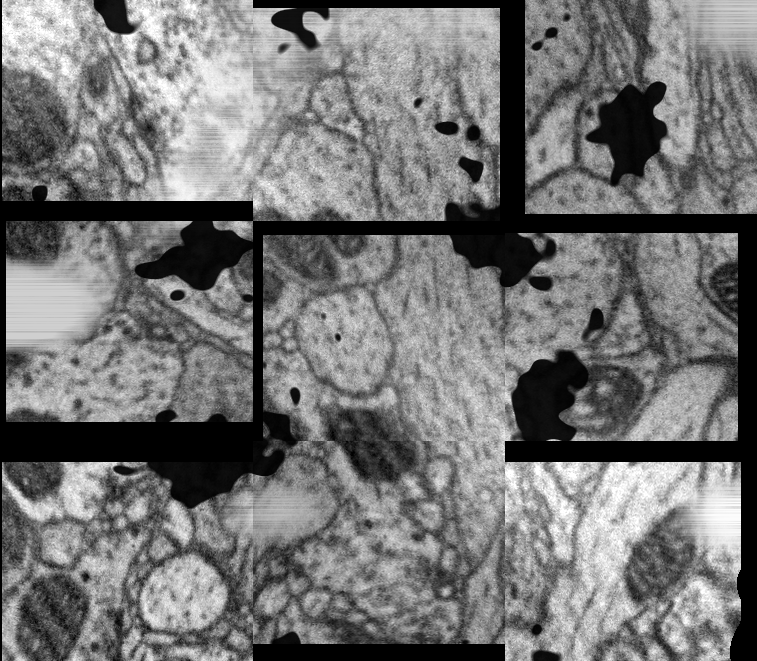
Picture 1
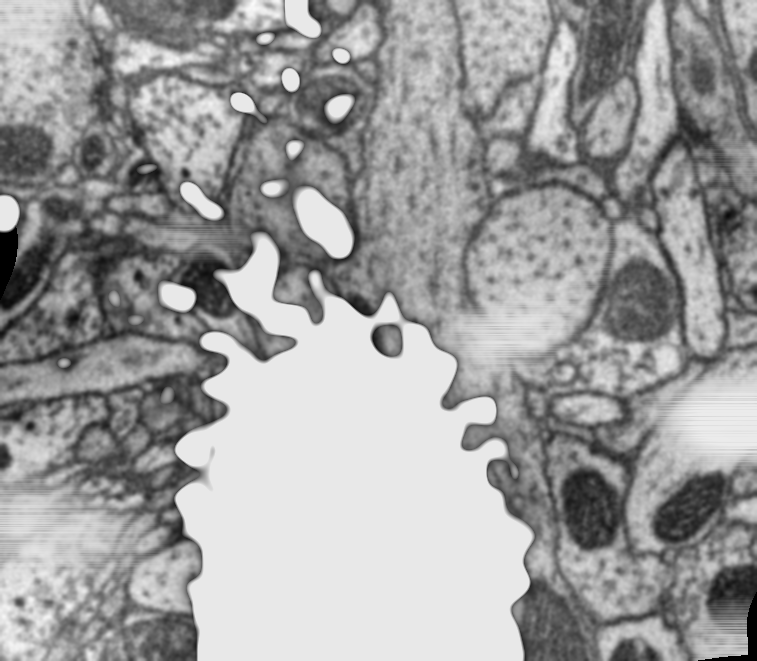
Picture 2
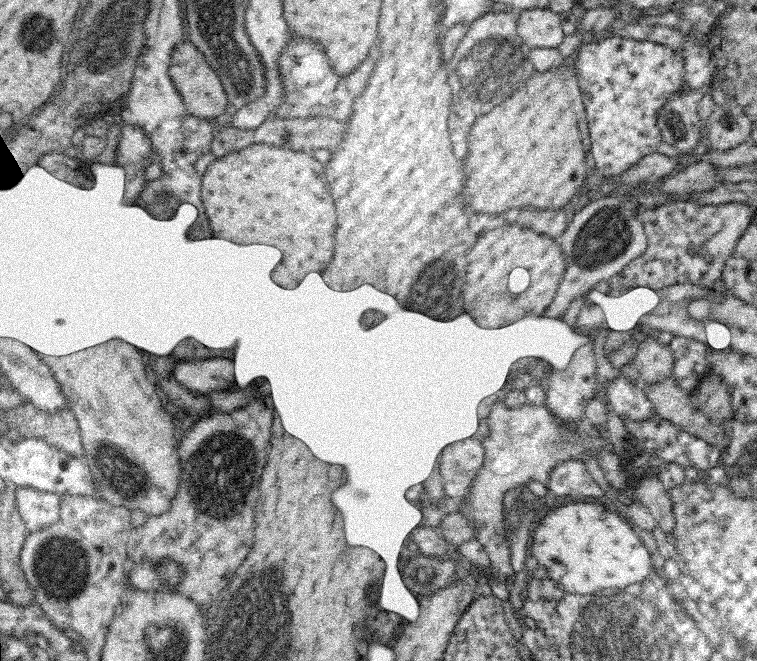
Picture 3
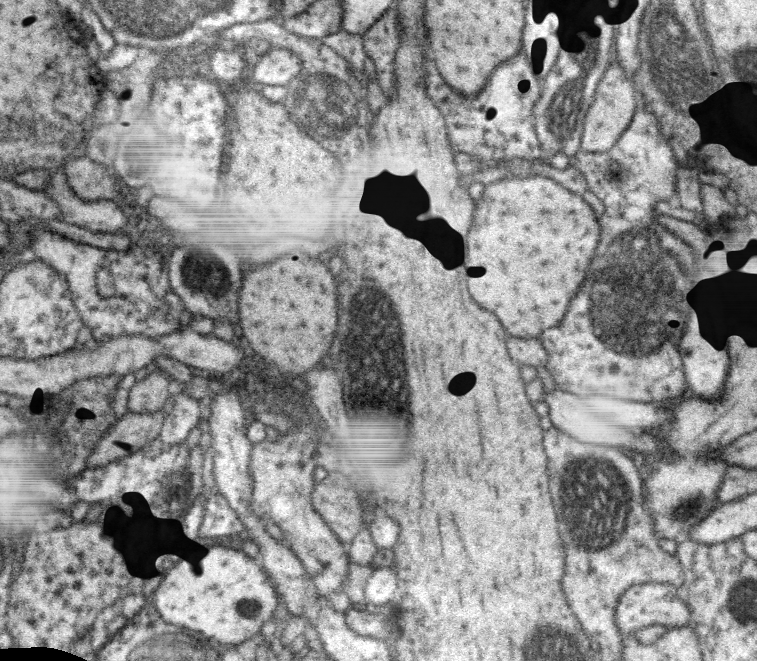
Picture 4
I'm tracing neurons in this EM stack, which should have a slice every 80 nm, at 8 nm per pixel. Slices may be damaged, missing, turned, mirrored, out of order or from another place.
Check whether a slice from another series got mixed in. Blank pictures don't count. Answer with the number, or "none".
none

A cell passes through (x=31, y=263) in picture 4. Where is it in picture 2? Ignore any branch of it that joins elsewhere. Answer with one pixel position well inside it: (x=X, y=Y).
(x=70, y=311)

